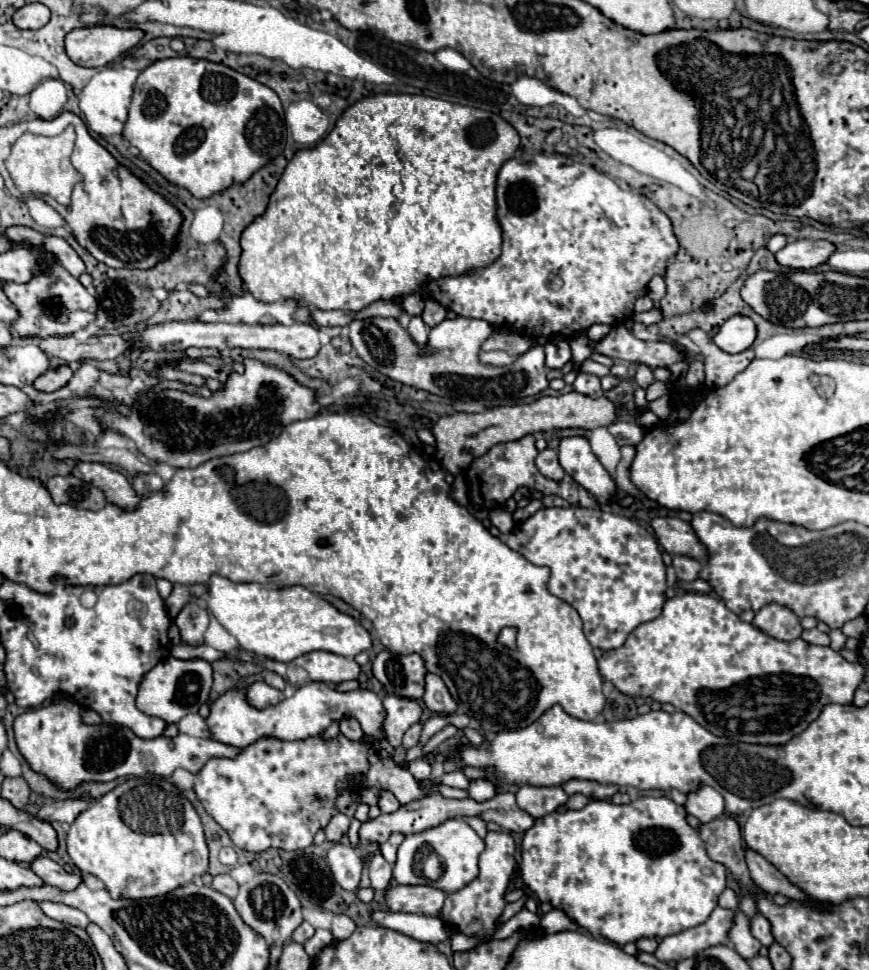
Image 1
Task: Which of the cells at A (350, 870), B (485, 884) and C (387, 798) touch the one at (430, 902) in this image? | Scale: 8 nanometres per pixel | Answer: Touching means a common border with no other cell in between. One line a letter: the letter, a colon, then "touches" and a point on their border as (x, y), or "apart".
A: apart
B: touches (443, 905)
C: apart

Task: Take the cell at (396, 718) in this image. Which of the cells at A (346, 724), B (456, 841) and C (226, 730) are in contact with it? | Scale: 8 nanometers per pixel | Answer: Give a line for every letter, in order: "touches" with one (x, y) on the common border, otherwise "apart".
A: apart
B: apart
C: touches (385, 717)

